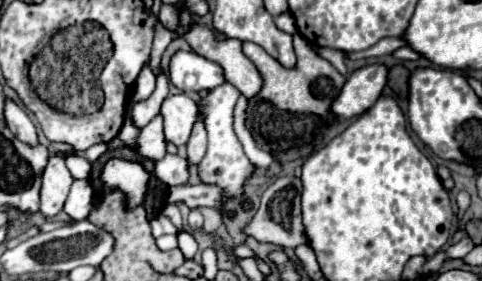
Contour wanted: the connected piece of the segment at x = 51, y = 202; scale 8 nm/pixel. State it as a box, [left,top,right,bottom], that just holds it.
[40,155,74,217]

